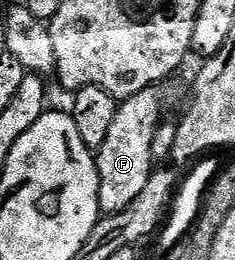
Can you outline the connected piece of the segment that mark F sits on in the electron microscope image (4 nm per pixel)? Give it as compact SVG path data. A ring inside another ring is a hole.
M159 83L140 91L140 95L132 95L127 101L119 104L116 120L108 131L108 139L96 150L98 163L98 208L103 214L120 213L129 207L133 200L144 191L152 174L152 139L158 126L163 124L162 112L170 105L174 93Z

